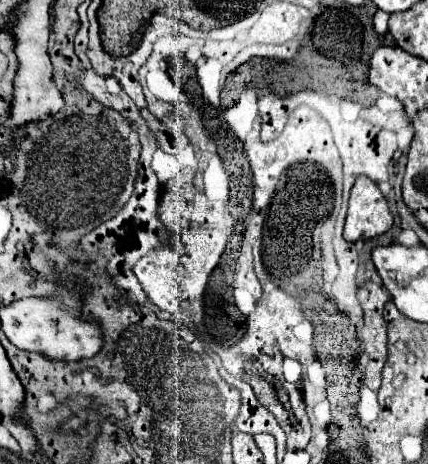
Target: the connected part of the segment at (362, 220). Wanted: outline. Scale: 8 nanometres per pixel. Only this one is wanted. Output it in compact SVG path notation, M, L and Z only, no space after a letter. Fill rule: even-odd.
M358 176L350 192L344 238L350 242L368 240L388 232L390 228L392 214L384 194L376 186L376 182L366 176Z

